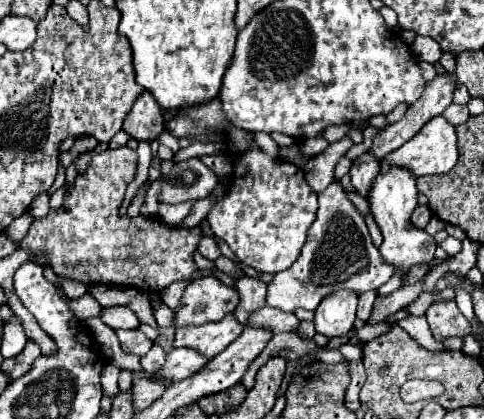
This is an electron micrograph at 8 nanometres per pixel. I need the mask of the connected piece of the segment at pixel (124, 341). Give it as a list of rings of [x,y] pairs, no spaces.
[[[116,330],[116,336],[122,348],[136,356],[144,356],[152,346],[152,340],[148,340],[140,330]]]

